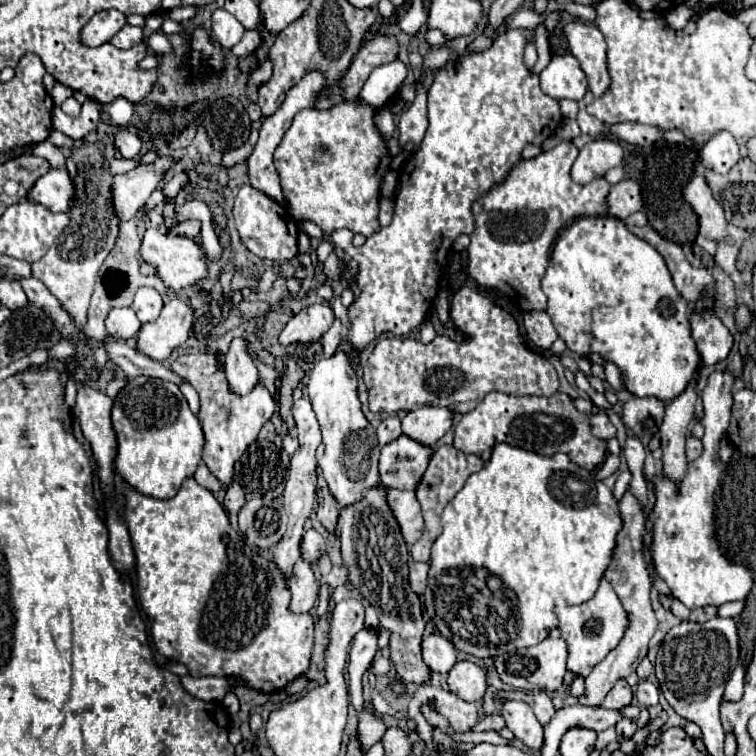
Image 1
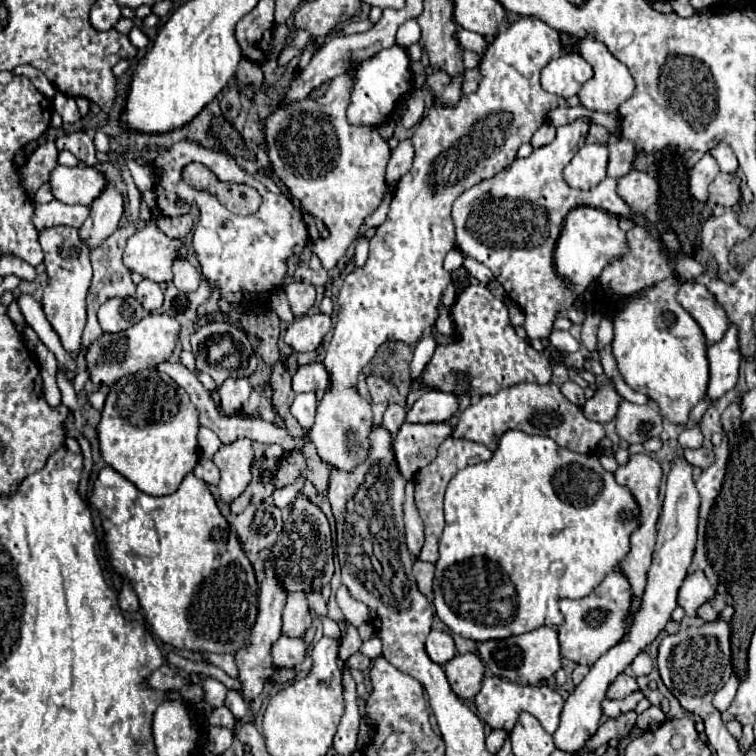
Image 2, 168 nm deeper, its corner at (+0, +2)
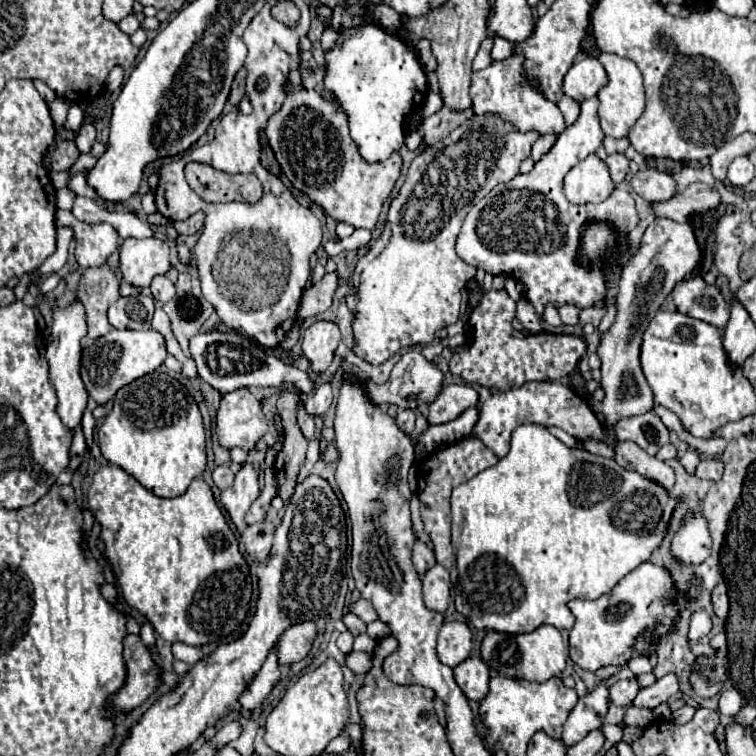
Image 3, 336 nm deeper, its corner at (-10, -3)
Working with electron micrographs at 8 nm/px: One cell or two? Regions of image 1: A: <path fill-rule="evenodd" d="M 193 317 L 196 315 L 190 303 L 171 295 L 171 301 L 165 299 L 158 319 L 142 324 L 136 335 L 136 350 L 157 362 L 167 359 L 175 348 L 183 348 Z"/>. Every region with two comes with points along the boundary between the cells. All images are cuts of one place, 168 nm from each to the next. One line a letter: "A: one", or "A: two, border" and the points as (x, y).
A: one

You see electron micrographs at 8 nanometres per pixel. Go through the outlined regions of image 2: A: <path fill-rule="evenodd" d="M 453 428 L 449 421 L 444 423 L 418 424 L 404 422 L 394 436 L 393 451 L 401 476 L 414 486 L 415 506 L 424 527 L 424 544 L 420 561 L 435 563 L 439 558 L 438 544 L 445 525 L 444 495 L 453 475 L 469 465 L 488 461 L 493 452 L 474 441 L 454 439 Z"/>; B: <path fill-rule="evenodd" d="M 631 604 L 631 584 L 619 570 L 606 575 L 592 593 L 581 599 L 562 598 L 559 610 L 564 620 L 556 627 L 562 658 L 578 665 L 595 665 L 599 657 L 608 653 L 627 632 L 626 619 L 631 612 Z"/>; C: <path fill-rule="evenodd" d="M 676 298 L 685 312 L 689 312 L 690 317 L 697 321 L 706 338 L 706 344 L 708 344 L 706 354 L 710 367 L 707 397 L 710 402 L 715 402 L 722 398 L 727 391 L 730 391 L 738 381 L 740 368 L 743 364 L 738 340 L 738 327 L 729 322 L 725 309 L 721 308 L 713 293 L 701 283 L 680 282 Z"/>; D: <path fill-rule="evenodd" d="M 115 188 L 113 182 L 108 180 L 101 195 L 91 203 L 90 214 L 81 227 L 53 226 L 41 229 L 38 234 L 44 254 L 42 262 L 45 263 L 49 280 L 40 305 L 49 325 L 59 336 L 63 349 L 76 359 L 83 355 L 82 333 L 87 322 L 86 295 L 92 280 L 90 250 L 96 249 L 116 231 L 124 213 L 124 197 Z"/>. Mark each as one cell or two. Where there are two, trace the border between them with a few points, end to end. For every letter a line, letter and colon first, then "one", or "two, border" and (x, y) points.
A: two, border (451, 436), (446, 438), (436, 448), (435, 456), (413, 475), (412, 481)
B: one
C: two, border (730, 323), (723, 335), (714, 343), (708, 345)
D: two, border (77, 228), (78, 237), (89, 250)

